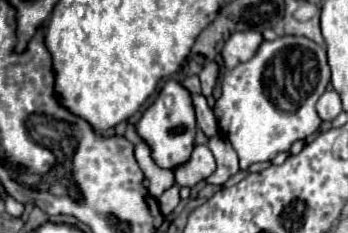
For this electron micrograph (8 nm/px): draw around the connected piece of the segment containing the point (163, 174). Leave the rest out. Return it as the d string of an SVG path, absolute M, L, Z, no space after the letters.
M141 141L135 145L135 157L137 157L137 163L145 175L145 179L149 181L149 193L153 197L161 197L169 187L173 187L175 183L175 177L173 177L173 171L169 169L161 169L155 165L155 161L151 159L151 153L149 153L149 147Z

